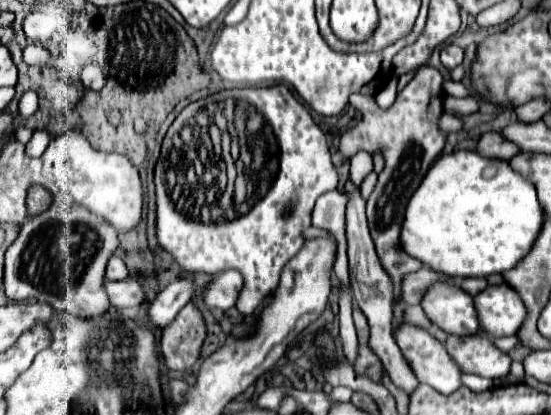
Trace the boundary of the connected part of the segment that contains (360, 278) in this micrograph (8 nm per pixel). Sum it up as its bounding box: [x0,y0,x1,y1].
[346,183,418,393]

